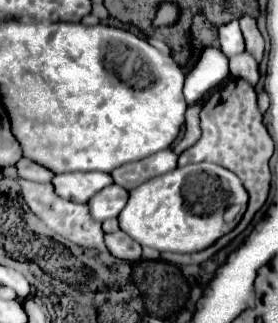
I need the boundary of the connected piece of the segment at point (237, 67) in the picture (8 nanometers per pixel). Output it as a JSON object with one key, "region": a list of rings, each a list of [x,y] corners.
{"region":[[[243,51],[243,53],[239,53],[239,55],[235,55],[235,57],[229,59],[229,73],[231,73],[233,79],[245,79],[253,87],[259,81],[257,63],[255,63],[255,59],[247,51]]]}

